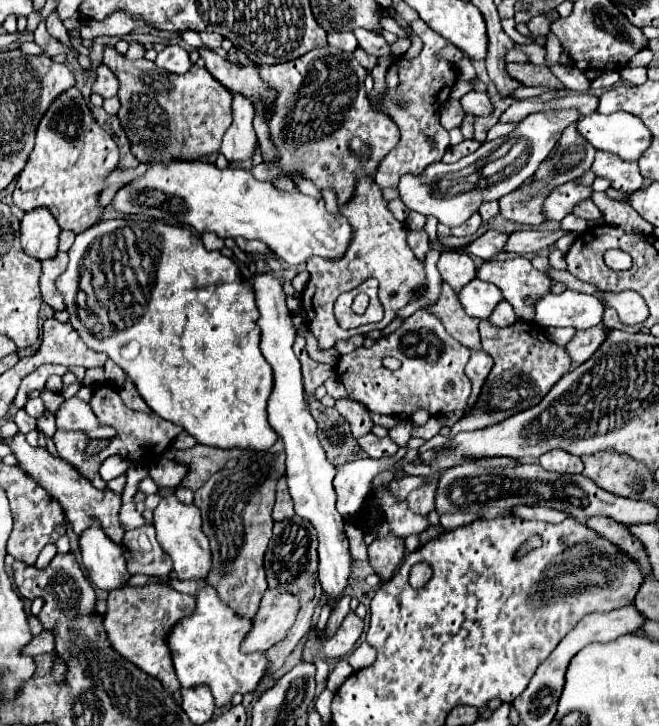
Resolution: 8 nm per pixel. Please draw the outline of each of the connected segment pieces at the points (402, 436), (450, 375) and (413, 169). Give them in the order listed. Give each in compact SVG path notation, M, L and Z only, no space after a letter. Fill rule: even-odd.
M400 420L395 427L389 429L388 436L398 445L404 447L408 444L412 434L411 420Z
M421 310L421 312L415 312L413 316L409 316L405 320L405 324L399 330L395 330L391 336L383 336L381 340L377 340L371 348L355 348L351 354L341 356L341 360L337 364L337 372L339 372L339 378L345 386L345 390L349 392L349 396L353 400L363 402L363 406L371 412L389 414L389 416L411 416L413 412L425 408L425 410L429 410L431 416L441 416L441 414L449 414L455 410L463 410L467 406L467 400L471 394L471 382L465 376L465 364L467 364L469 356L471 356L471 350L467 350L453 336L449 336L447 330L443 328L443 322L435 314ZM387 356L399 358L403 362L403 366L395 372L383 368L381 360ZM447 384L453 386L453 392L445 392Z
M417 18L415 22L411 22L411 28L415 34L421 36L423 40L423 50L419 56L407 60L407 58L397 58L385 76L387 82L387 110L385 116L389 116L399 128L401 128L401 140L399 144L391 150L391 154L387 154L383 158L383 162L379 162L379 170L375 172L375 182L381 188L387 186L397 186L399 178L409 172L419 176L423 172L425 166L439 162L445 154L445 150L449 148L449 134L447 130L441 126L439 116L441 116L441 106L443 106L443 96L451 94L453 84L457 82L457 70L455 66L445 60L439 58L437 52L441 48L445 48L449 42L445 38L441 38L439 34L435 34L421 18ZM403 100L405 108L401 108L397 102Z

